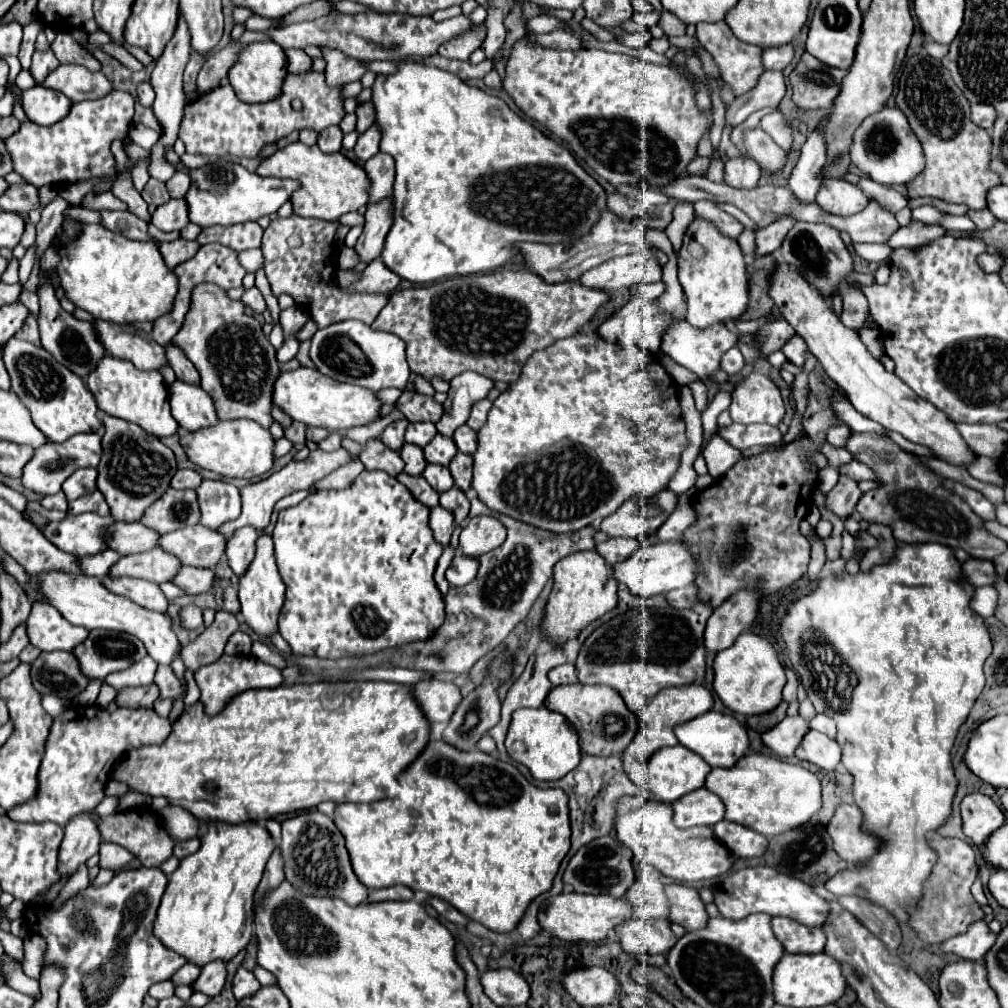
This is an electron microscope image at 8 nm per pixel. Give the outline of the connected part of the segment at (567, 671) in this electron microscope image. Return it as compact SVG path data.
M558 665L554 667L550 673L548 673L548 679L550 683L556 687L556 685L568 685L568 683L578 683L578 677L576 677L576 667L574 665Z

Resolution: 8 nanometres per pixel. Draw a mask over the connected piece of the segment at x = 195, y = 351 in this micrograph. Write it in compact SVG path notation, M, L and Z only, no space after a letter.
M198 285L194 289L192 305L186 315L186 321L178 335L172 339L172 343L180 345L186 353L186 357L194 363L194 367L200 373L200 387L212 397L216 415L220 421L230 419L252 419L260 423L264 429L270 429L274 423L270 411L270 389L274 387L274 381L280 373L278 361L276 361L276 349L270 345L270 341L262 333L262 325L248 317L244 313L244 305L240 301L230 301L224 289L218 289L218 285Z

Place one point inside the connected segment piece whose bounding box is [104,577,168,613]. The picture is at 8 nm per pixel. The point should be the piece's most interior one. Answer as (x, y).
(144, 593)

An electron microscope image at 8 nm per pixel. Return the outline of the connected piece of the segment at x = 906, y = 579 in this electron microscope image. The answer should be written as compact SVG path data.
M898 545L898 553L894 555L894 561L886 563L886 565L876 565L870 573L858 573L856 577L848 575L846 571L842 575L830 575L826 579L820 579L818 585L814 587L814 591L810 591L808 595L804 595L802 599L796 599L794 605L788 609L788 615L784 617L782 621L782 627L780 627L780 633L784 637L784 643L786 643L786 649L788 649L788 659L790 663L794 665L794 669L798 671L798 675L802 679L806 679L806 663L802 659L802 653L804 653L804 647L806 643L810 641L824 641L826 645L834 647L834 651L842 657L842 661L856 673L858 677L858 685L854 687L852 691L852 697L850 697L850 703L846 707L846 713L844 711L834 711L830 709L814 689L808 689L808 695L810 695L810 701L814 703L816 711L818 713L826 713L830 715L836 725L838 725L838 735L836 735L836 741L842 745L842 765L846 767L846 771L854 777L854 803L858 805L858 809L862 811L864 815L864 821L862 821L862 829L868 833L868 835L876 835L880 839L880 847L876 851L874 857L870 857L868 861L864 861L862 865L854 865L852 869L844 869L840 873L836 873L828 883L826 883L826 889L834 895L860 895L872 903L878 903L880 907L884 907L890 915L896 915L896 911L906 911L910 907L916 907L920 897L922 897L922 883L930 877L932 873L932 867L938 859L936 851L928 845L928 835L934 833L936 829L940 829L946 819L950 817L952 813L952 799L954 799L954 793L956 793L956 787L958 787L958 781L954 777L954 769L952 769L952 763L950 763L950 751L954 747L954 739L958 735L958 729L960 725L966 721L974 701L978 699L978 695L982 693L984 689L984 671L982 671L982 665L986 661L986 657L992 653L992 643L990 643L990 635L988 635L988 629L982 621L980 615L972 613L970 609L970 599L974 595L974 589L970 589L970 585L966 585L966 581L962 581L962 571L960 571L960 563L956 561L956 557L952 555L952 549L946 549L946 545Z

